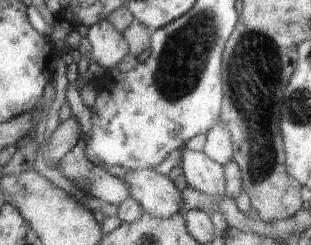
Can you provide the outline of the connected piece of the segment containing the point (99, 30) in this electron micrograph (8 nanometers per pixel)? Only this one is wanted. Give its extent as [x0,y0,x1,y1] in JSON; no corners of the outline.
[89,19,130,70]

